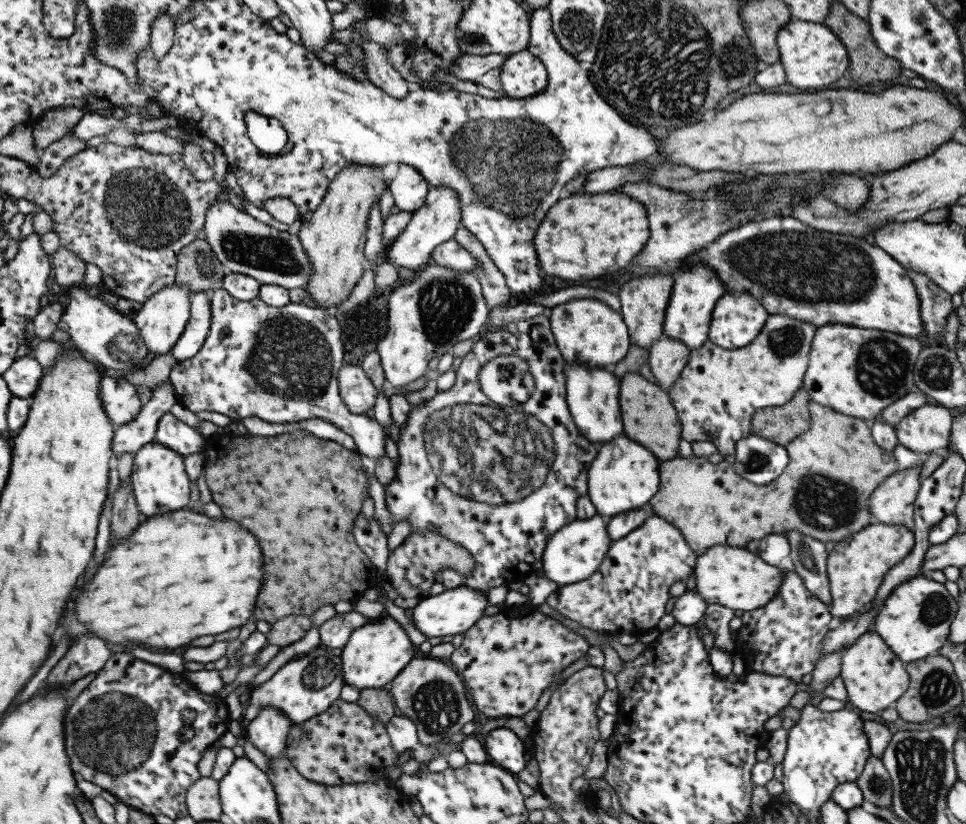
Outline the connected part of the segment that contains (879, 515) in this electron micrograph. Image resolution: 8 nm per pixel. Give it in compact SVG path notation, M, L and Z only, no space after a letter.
M911 467L894 471L884 479L868 500L872 516L883 524L907 526L912 531L912 504L919 489L919 473L919 467Z

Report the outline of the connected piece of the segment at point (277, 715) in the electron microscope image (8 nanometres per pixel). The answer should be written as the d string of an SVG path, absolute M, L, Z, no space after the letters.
M261 708L247 724L245 738L266 758L285 758L285 744L291 724L279 710Z

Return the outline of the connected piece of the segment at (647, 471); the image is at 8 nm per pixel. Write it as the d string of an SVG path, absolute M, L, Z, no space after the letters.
M624 435L612 438L609 442L602 442L597 447L597 454L593 457L587 469L586 493L593 503L596 513L608 519L621 513L627 513L628 510L647 508L648 500L656 494L659 486L659 460L652 455L649 449Z

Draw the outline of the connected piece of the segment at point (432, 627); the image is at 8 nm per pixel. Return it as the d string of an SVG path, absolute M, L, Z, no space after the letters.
M461 585L421 599L421 602L411 608L413 626L429 638L464 633L482 617L483 610L489 604L486 594L487 592L482 593L479 589L469 589L468 586Z

